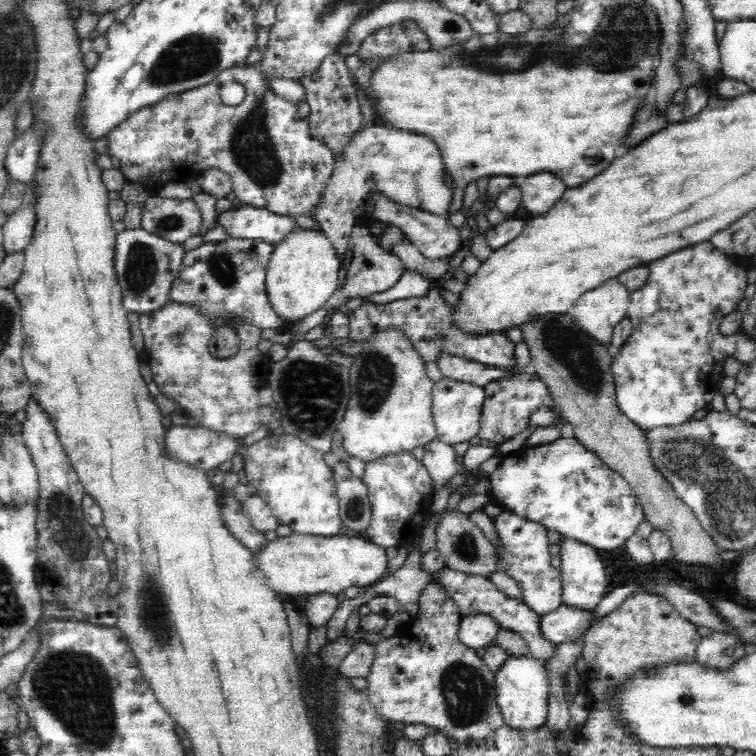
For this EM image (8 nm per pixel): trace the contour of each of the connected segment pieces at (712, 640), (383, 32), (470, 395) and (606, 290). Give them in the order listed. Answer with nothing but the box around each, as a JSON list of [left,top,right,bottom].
[[696,632,746,669],[345,21,431,90],[432,377,484,445],[571,277,630,345]]

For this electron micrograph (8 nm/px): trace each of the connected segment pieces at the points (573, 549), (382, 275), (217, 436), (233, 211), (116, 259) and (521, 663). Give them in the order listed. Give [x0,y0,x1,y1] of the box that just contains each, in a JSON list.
[[559,536,608,610],[289,224,405,336],[166,424,245,470],[219,205,296,246],[113,227,186,315],[495,656,551,729]]

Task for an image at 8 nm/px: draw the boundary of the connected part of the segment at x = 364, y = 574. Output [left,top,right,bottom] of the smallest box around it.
[254,532,388,598]

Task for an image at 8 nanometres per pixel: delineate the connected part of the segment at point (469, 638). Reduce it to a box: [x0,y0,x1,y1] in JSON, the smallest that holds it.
[459,614,500,651]

